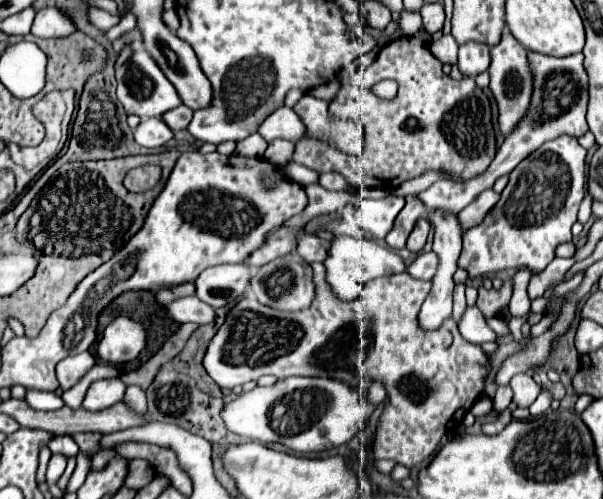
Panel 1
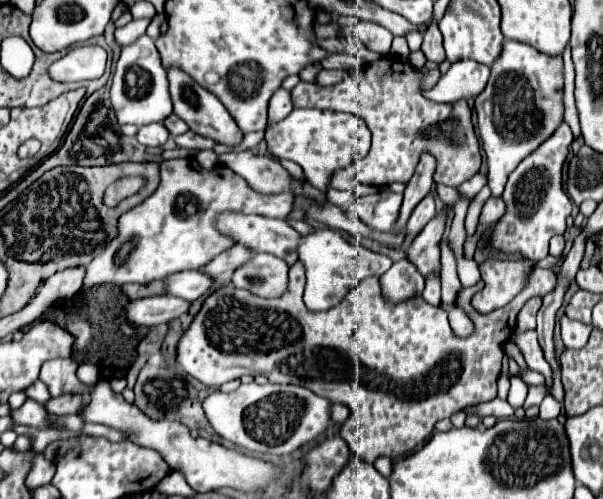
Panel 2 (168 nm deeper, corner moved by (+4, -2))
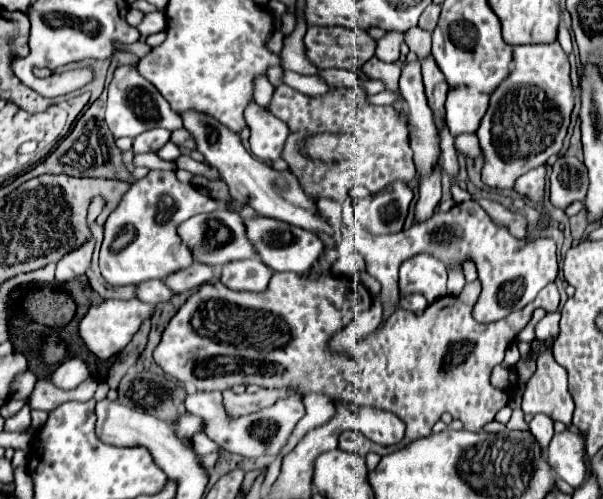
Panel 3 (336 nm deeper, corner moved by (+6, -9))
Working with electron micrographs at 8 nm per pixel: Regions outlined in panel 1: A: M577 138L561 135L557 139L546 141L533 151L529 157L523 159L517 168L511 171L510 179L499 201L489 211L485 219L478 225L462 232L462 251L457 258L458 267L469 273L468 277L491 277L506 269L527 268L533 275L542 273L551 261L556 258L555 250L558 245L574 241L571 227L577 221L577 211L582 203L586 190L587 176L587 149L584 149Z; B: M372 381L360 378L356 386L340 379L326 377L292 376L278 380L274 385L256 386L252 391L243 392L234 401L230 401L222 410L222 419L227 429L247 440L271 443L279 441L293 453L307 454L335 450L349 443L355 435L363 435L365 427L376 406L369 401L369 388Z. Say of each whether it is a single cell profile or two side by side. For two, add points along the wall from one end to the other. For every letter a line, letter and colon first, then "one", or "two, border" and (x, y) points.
A: one
B: one

